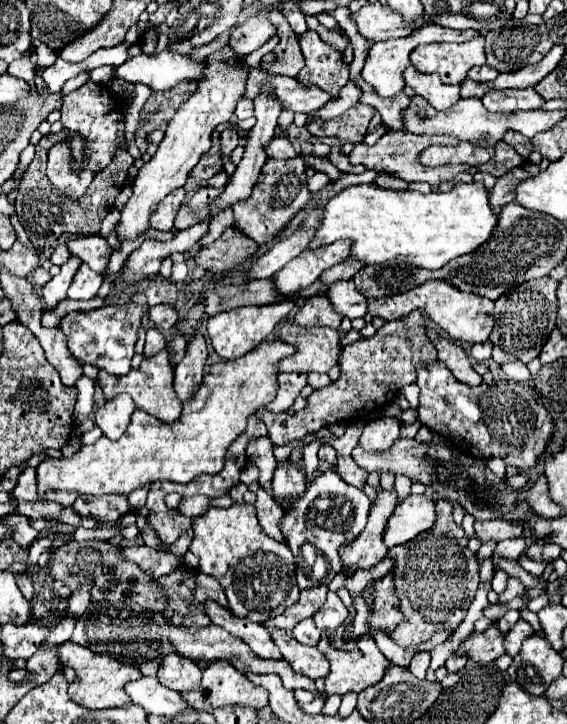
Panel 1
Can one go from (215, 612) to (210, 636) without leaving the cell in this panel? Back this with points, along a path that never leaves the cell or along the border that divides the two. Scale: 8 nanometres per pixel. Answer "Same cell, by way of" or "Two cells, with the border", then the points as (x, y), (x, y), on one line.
Two cells, with the border (211, 623), (221, 626), (232, 636), (248, 644), (249, 649), (254, 654), (260, 656), (260, 658), (282, 659)

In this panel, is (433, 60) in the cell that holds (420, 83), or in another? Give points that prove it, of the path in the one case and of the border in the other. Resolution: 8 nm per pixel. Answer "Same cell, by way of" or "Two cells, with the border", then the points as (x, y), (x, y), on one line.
Two cells, with the border (411, 65), (422, 74), (437, 74), (441, 78), (441, 81), (445, 82), (446, 84), (460, 85)

